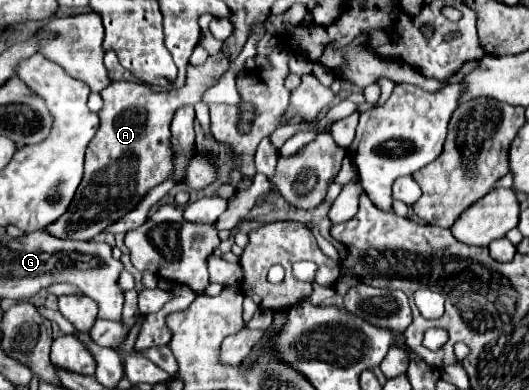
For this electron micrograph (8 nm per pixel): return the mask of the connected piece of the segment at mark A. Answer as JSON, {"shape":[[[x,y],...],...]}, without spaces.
{"shape":[[[218,53],[214,57],[208,57],[204,65],[188,67],[188,79],[186,85],[172,91],[154,91],[148,85],[132,83],[132,81],[114,81],[106,89],[100,91],[104,99],[104,107],[100,111],[100,129],[96,137],[90,141],[86,149],[86,169],[80,183],[80,189],[76,191],[76,197],[72,199],[72,205],[68,207],[68,213],[60,217],[60,221],[54,221],[48,225],[48,233],[52,233],[58,239],[76,239],[76,241],[88,241],[96,237],[102,229],[118,221],[122,215],[134,209],[134,203],[138,203],[148,189],[160,185],[168,179],[172,173],[172,145],[170,145],[170,125],[174,112],[184,105],[195,105],[202,100],[202,95],[208,87],[212,87],[222,73],[228,69],[228,59]]]}

